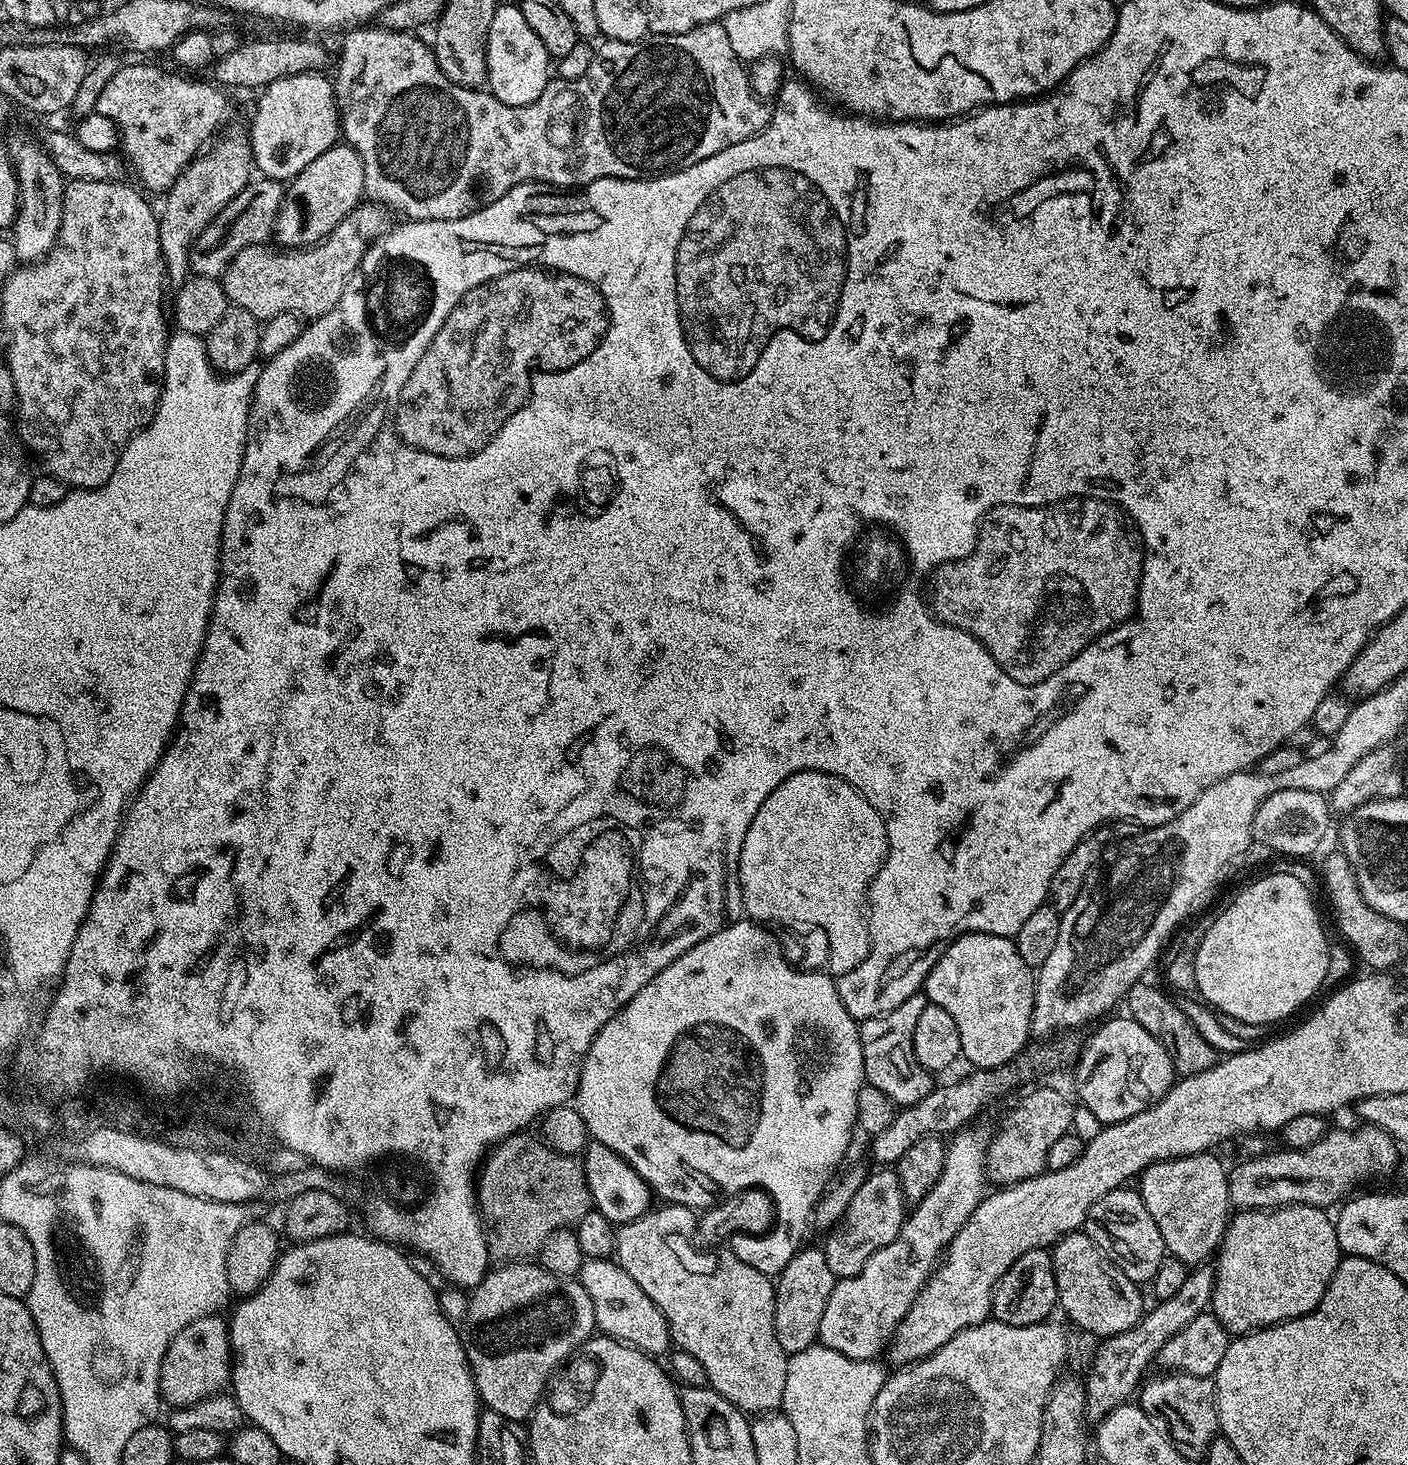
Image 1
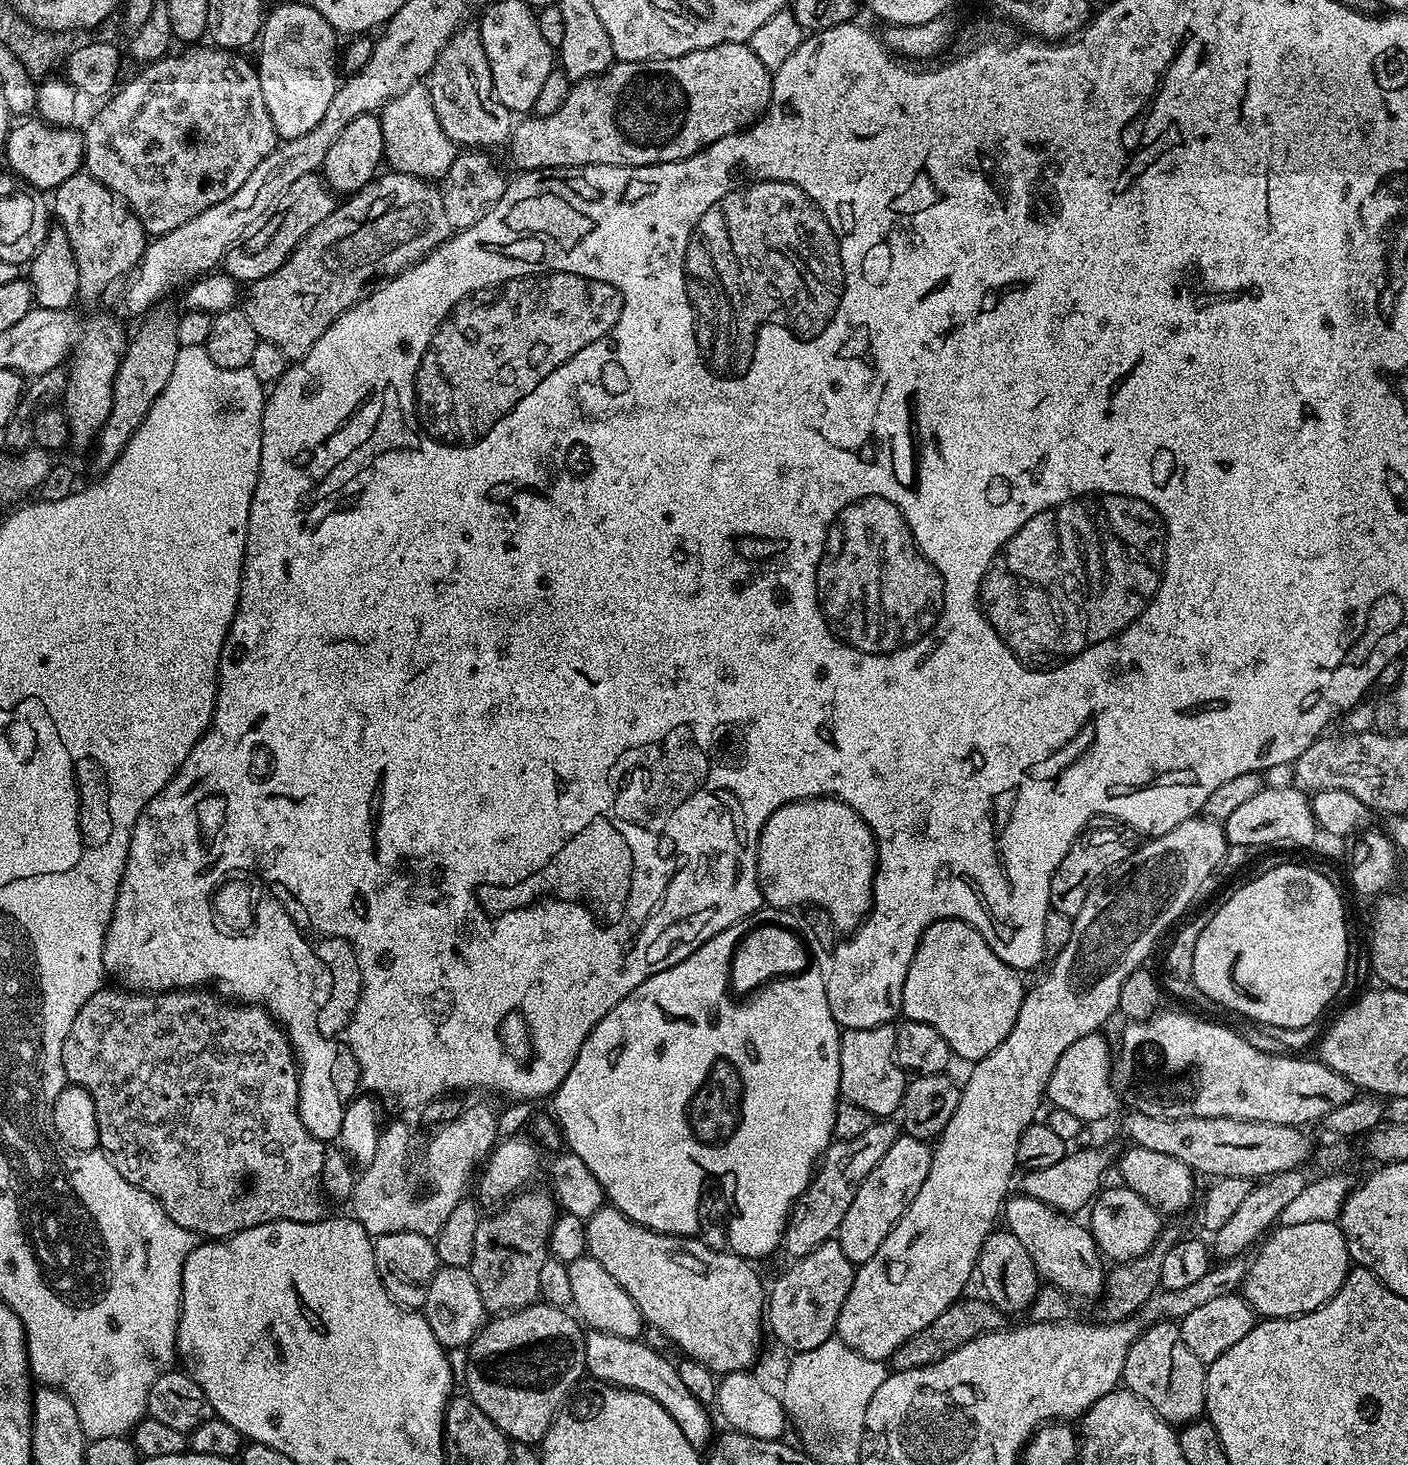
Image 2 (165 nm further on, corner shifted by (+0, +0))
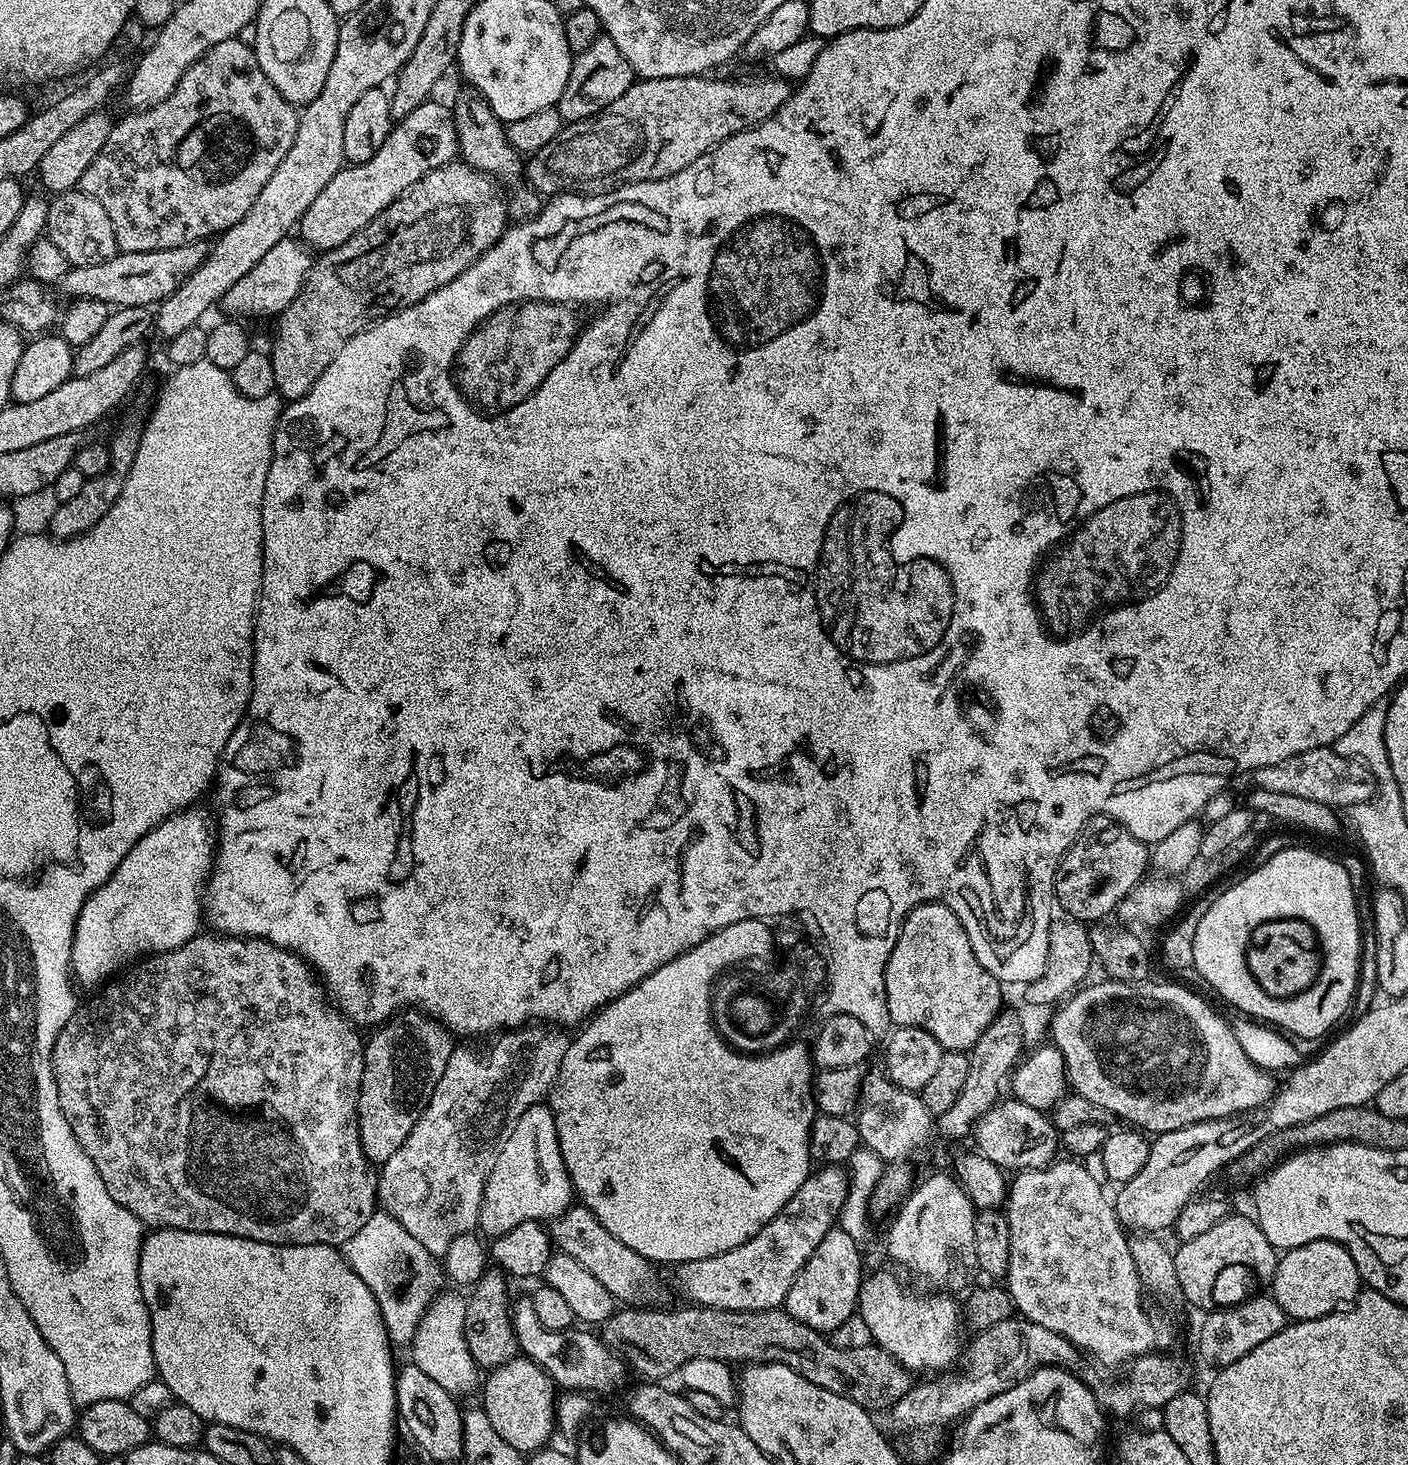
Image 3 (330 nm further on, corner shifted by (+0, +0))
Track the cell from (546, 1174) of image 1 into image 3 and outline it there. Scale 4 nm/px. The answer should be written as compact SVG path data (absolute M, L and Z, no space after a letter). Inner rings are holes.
M484 1271L480 1280L471 1286L466 1296L466 1343L480 1370L501 1368L503 1364L517 1359L518 1356L516 1335L512 1329L512 1309L510 1299L508 1300L507 1282L509 1283L503 1271Z

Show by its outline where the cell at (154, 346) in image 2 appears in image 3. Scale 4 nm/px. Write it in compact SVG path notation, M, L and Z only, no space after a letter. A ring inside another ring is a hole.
M120 428L112 436L112 441L107 441L108 449L108 469L100 476L89 476L85 479L82 491L78 493L78 498L70 498L70 502L60 504L58 510L54 510L54 518L50 518L47 531L56 538L71 538L82 536L89 532L101 518L114 506L118 494L122 494L124 479L128 477L128 472L134 466L134 458L138 454L140 445L141 429Z

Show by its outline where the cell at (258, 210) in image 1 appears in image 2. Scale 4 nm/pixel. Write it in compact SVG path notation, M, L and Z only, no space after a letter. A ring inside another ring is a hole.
M317 173L302 174L290 185L290 190L282 194L278 205L278 216L280 212L280 225L271 232L265 231L263 234L257 234L241 244L234 245L231 250L224 255L222 261L222 270L231 280L239 282L241 285L251 285L255 280L266 278L273 274L284 262L286 262L292 251L300 242L324 218L329 218L332 211L336 209L338 203L337 197L331 188L324 183L323 179Z

